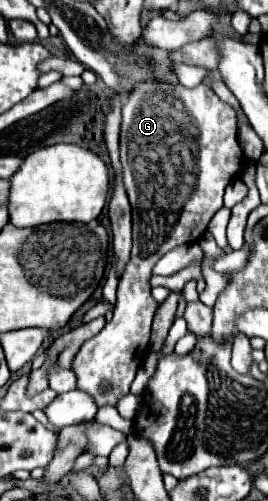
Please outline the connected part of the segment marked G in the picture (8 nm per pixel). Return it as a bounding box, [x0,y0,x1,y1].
[73,83,245,405]

